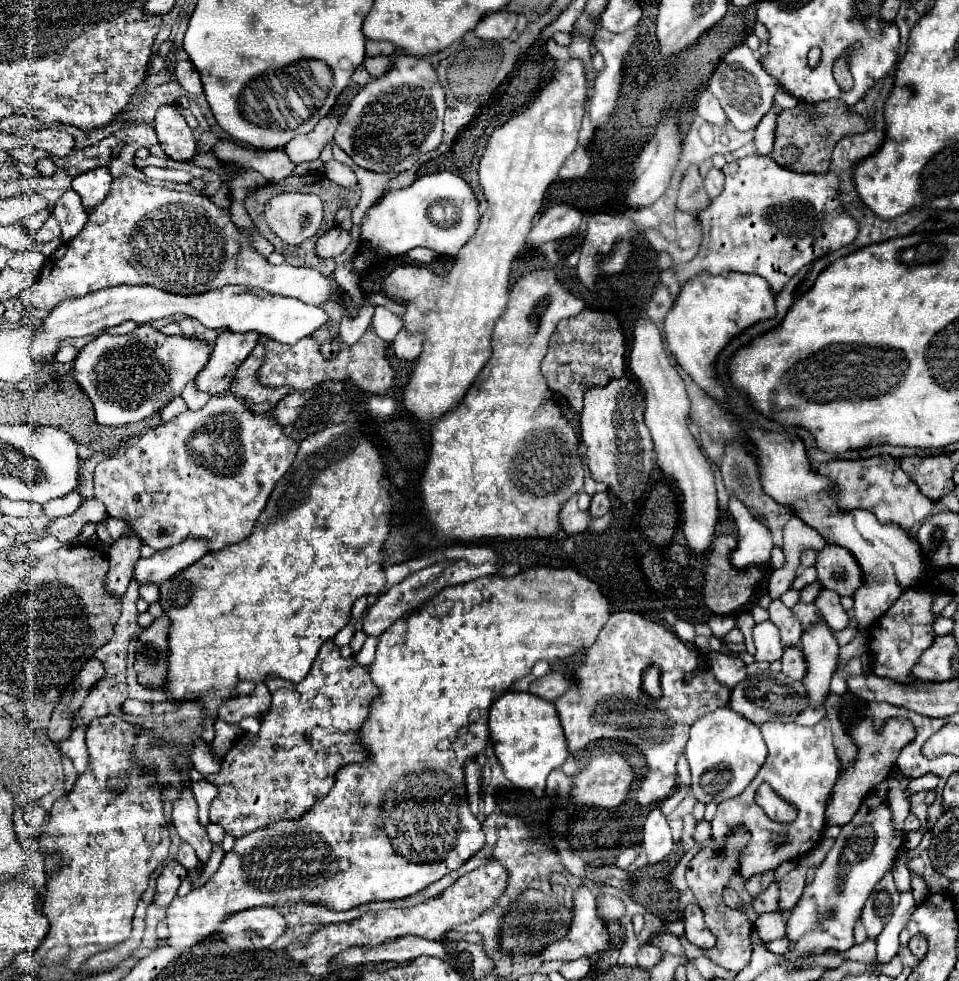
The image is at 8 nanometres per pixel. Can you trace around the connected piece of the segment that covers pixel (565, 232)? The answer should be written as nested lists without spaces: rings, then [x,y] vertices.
[[[551,206],[540,216],[538,224],[530,230],[526,244],[532,248],[538,248],[546,242],[568,238],[578,232],[580,222],[583,220],[583,212],[575,207]]]

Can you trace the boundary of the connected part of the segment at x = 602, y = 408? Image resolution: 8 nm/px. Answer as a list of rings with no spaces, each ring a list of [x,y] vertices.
[[[622,376],[612,378],[606,386],[588,388],[580,414],[580,432],[586,446],[586,464],[594,480],[604,482],[622,500],[638,500],[648,484],[654,466],[652,436],[644,424],[644,398],[640,386]]]

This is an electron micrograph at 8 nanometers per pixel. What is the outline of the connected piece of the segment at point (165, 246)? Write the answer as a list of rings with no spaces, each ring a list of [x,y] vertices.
[[[126,174],[114,178],[110,194],[88,218],[82,232],[46,258],[40,272],[40,282],[34,282],[30,288],[26,288],[20,294],[20,300],[24,314],[40,320],[46,318],[62,300],[82,298],[90,292],[118,284],[148,284],[174,294],[202,294],[226,284],[240,284],[246,288],[260,288],[274,296],[296,298],[314,306],[336,296],[336,290],[332,290],[328,280],[314,268],[272,266],[268,258],[254,250],[250,232],[232,222],[230,208],[220,208],[208,194],[176,192],[164,186],[140,182]]]

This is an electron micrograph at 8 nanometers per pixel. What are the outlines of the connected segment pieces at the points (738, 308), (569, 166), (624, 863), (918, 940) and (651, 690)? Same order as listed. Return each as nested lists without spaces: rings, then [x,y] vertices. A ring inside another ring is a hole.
[[[702,272],[694,280],[682,284],[676,302],[664,318],[664,334],[670,352],[676,356],[676,362],[684,372],[710,396],[724,402],[724,388],[714,382],[714,358],[732,336],[740,334],[754,322],[772,318],[774,314],[774,292],[762,276],[738,272],[710,276],[708,272]]]
[[[578,146],[574,150],[574,154],[562,164],[559,171],[559,178],[561,180],[572,180],[582,178],[590,168],[590,158],[586,154],[586,150],[582,146]]]
[[[633,845],[624,849],[618,856],[615,865],[625,870],[637,858],[642,851],[642,845]]]
[[[914,936],[910,942],[908,942],[908,948],[910,952],[916,956],[916,958],[924,958],[926,950],[928,950],[928,942],[924,936]]]
[[[654,666],[646,668],[644,674],[642,674],[642,688],[644,688],[644,692],[646,692],[648,696],[652,696],[652,698],[658,698],[658,696],[660,696],[658,674],[660,674],[660,672],[658,672],[658,668],[654,668]]]

